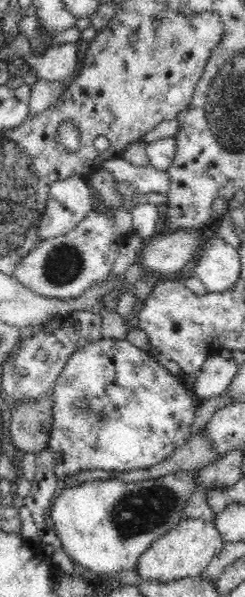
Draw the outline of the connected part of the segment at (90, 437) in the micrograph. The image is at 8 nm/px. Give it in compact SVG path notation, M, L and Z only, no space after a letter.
M108 338L87 343L82 347L76 348L70 354L66 365L57 375L55 386L51 390L51 397L53 397L53 420L48 448L58 455L58 462L54 465L54 469L59 479L63 480L78 476L81 472L85 471L106 469L108 472L125 472L135 469L146 469L151 465L160 463L160 461L172 455L177 447L180 447L192 437L190 425L194 421L194 411L196 411L196 408L200 404L200 400L196 398L194 391L192 389L186 389L185 385L181 383L181 378L173 375L162 364L158 364L158 361L155 361L148 352L130 344L126 339L114 340Z

